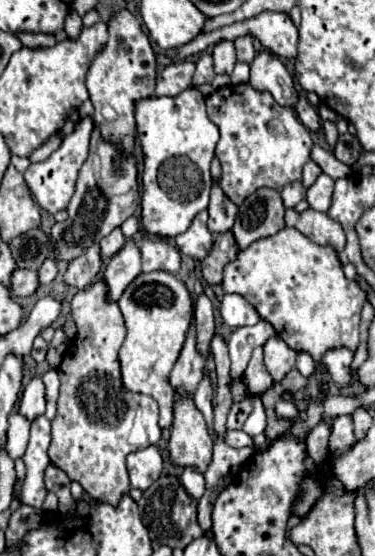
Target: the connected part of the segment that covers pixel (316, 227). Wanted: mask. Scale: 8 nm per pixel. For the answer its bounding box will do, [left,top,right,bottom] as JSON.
[285,208,345,252]

